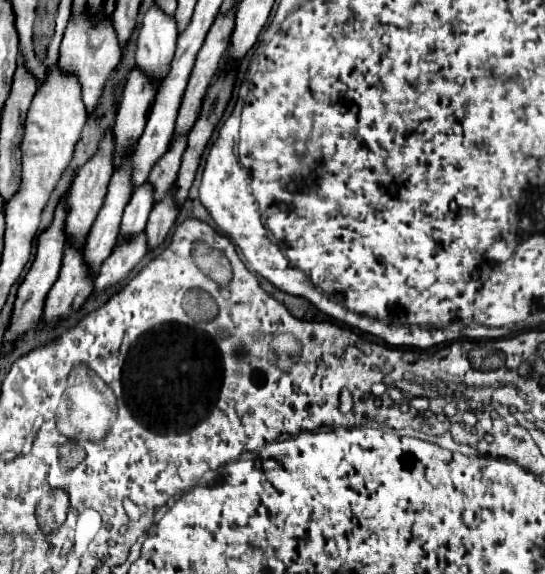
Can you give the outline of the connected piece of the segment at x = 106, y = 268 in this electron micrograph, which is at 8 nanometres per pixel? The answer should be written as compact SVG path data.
M135 233L129 239L121 239L115 243L111 255L103 261L97 279L95 289L105 289L129 275L129 271L141 261L141 257L147 251L147 235Z

